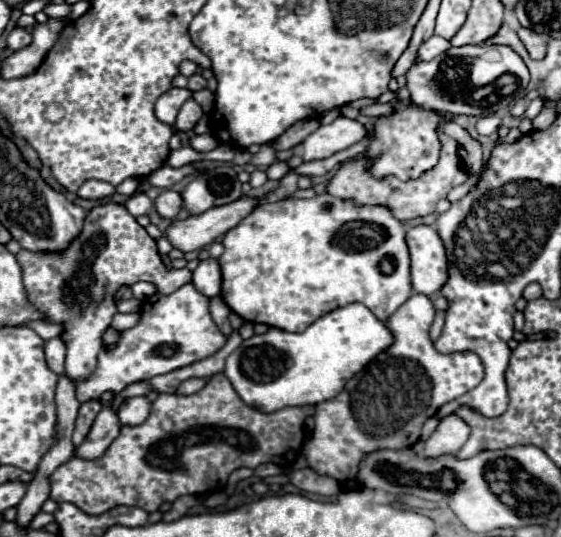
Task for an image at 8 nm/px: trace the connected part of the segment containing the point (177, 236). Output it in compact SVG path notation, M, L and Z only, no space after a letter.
M241 196L239 200L211 208L199 216L189 216L185 220L173 222L167 230L165 236L171 240L171 244L183 252L193 252L201 250L203 246L215 242L235 226L243 218L247 218L259 204L259 198L249 198Z

